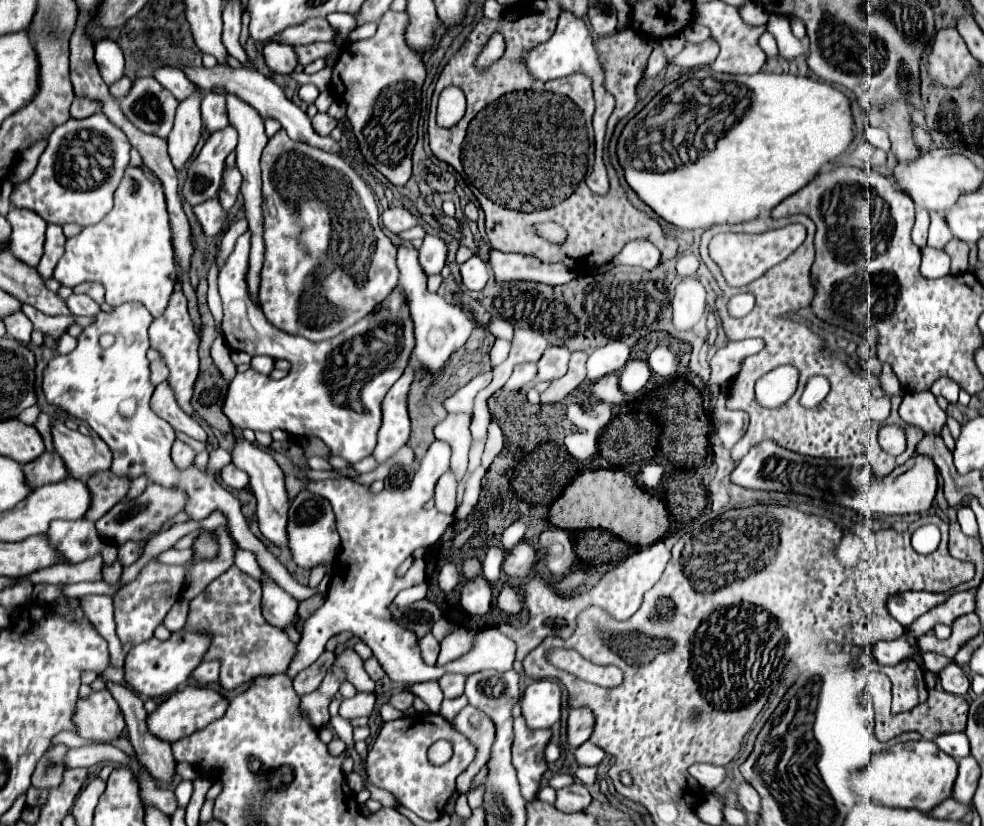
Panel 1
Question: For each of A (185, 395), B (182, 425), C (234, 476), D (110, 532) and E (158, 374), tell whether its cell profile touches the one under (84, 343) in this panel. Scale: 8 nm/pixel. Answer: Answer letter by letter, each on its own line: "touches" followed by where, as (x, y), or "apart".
A: touches (148, 333)
B: touches (158, 414)
C: touches (224, 465)
D: touches (170, 487)
E: touches (150, 375)

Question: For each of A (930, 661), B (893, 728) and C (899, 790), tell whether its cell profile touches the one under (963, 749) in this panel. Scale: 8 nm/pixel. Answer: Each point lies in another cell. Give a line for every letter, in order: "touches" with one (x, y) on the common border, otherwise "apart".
A: apart
B: touches (948, 732)
C: touches (945, 752)

